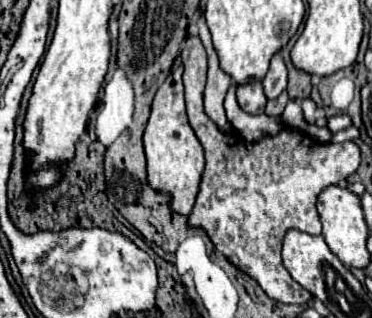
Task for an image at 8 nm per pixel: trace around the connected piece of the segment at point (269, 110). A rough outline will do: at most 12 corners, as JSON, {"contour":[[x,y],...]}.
{"contour":[[283,91],[277,99],[267,101],[265,113],[279,117],[289,97]]}

